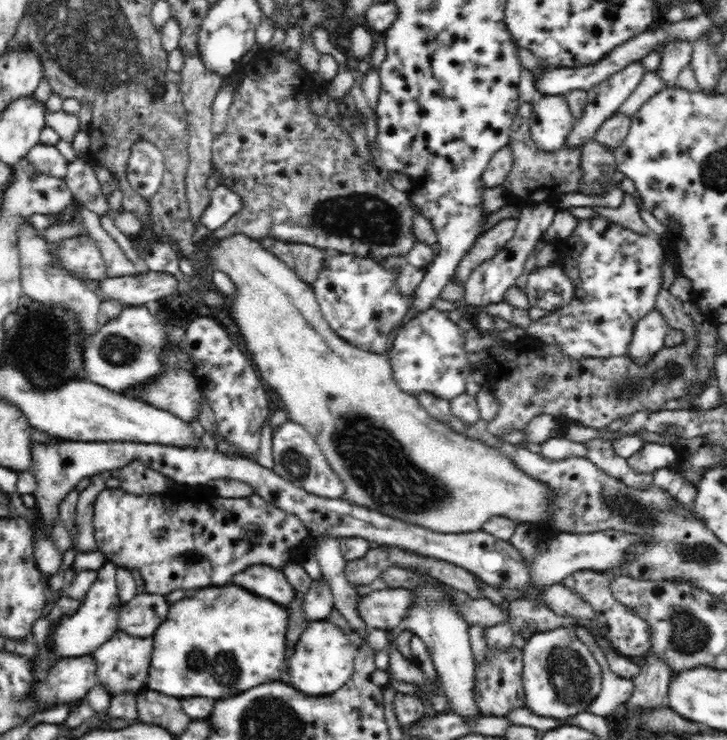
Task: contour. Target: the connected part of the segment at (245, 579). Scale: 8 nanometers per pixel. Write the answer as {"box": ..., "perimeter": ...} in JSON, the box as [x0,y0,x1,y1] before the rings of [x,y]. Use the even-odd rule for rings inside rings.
{"box":[231,564,296,608],"perimeter":[[[267,564],[250,565],[242,572],[234,573],[231,582],[284,608],[290,604],[296,592],[281,570]]]}

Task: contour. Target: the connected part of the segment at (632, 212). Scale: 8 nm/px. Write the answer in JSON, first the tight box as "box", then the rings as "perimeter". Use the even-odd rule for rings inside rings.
{"box":[592,193,650,236],"perimeter":[[[626,193],[623,196],[623,201],[617,208],[594,206],[592,210],[595,210],[598,215],[615,222],[619,226],[628,226],[638,234],[646,236],[650,234],[650,230],[642,221],[638,205],[636,204],[634,197],[630,193]]]}

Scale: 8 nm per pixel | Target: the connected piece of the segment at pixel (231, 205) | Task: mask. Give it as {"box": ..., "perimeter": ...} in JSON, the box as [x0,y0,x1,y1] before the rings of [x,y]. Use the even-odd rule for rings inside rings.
{"box":[200,184,239,233],"perimeter":[[[219,184],[211,190],[210,202],[200,216],[200,222],[210,232],[216,233],[226,224],[226,221],[234,216],[234,213],[239,211],[239,208],[239,196],[229,188]]]}

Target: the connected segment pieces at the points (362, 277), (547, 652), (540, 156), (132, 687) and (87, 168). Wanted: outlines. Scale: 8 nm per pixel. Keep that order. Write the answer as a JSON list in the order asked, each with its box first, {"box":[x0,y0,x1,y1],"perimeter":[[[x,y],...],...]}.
[{"box":[311,251,411,354],"perimeter":[[[329,251],[311,286],[324,319],[338,336],[358,348],[386,354],[390,332],[411,308],[410,298],[397,285],[398,274],[400,267],[386,266],[384,261]]]},{"box":[522,626,602,720],"perimeter":[[[555,626],[553,629],[545,629],[534,633],[524,645],[522,685],[526,693],[526,708],[540,717],[548,717],[556,720],[565,720],[577,714],[588,712],[594,698],[599,696],[602,688],[602,671],[598,661],[590,652],[588,645],[578,639],[573,627]]]},{"box":[503,122,581,204],"perimeter":[[[519,122],[512,128],[509,146],[512,153],[512,166],[503,182],[508,194],[521,197],[527,204],[546,202],[567,192],[579,192],[581,185],[581,147],[566,147],[548,152],[538,148],[531,139],[530,127],[525,122]]]},{"box":[92,629,153,698],"perimeter":[[[117,629],[110,640],[92,653],[96,657],[96,678],[99,684],[104,686],[112,698],[120,696],[124,691],[134,691],[138,695],[138,692],[146,689],[150,656],[153,655],[153,650],[153,637],[130,636],[125,630]]]},{"box":[63,158,110,217],"perimeter":[[[88,158],[69,162],[66,176],[63,178],[69,184],[75,201],[96,213],[99,217],[110,215],[108,202],[101,189],[98,175],[94,172]]]}]

